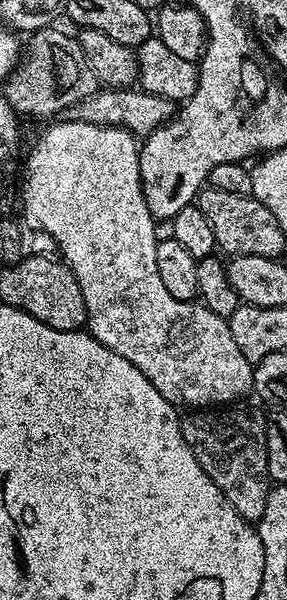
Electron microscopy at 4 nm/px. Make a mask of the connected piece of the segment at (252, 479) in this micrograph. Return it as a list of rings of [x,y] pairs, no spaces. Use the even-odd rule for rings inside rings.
[[[215,406],[184,415],[183,437],[197,462],[221,490],[221,494],[246,520],[255,522],[263,514],[269,491],[267,474],[267,417],[255,408]]]

